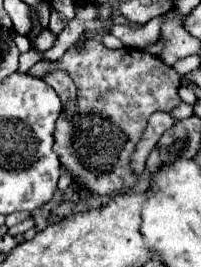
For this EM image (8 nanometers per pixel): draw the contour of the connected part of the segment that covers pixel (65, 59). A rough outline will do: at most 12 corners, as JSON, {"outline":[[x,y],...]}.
{"outline":[[93,40],[55,62],[77,114],[53,150],[93,194],[129,192],[133,148],[171,112],[181,76],[135,48]]}

